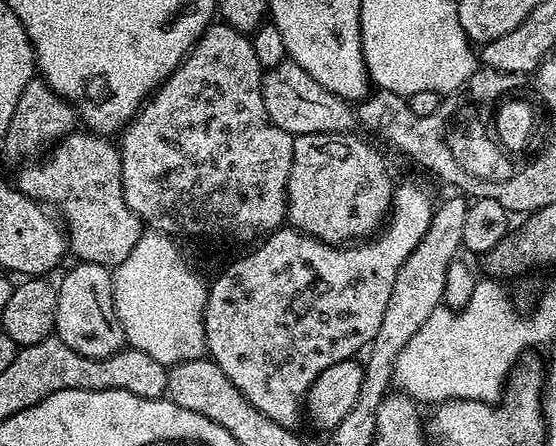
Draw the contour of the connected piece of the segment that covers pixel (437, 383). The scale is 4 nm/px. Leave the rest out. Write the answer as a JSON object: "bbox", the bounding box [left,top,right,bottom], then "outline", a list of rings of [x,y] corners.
{"bbox":[392,279,540,403],"outline":[[[496,279],[483,280],[476,281],[466,307],[436,309],[418,327],[406,347],[398,351],[392,384],[399,392],[417,403],[458,399],[499,402],[512,366],[529,351],[540,347],[540,335],[528,339],[524,325],[516,325],[516,319],[523,319],[525,314],[519,308],[500,311],[500,293],[505,286]]]}

